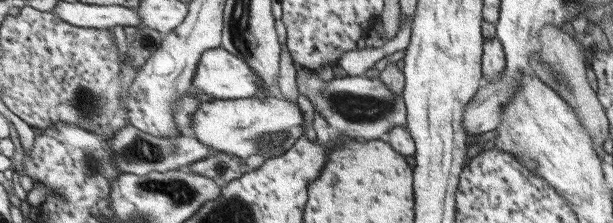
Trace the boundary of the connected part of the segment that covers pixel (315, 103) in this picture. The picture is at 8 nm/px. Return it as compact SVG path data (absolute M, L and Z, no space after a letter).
M296 65L296 88L298 93L310 101L313 109L324 118L328 126L338 130L341 135L350 135L362 141L382 139L392 128L404 127L407 122L403 98L397 97L377 78L345 75L322 82L314 72L308 69L304 71Z

